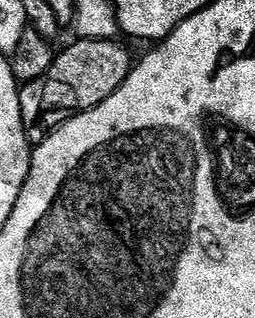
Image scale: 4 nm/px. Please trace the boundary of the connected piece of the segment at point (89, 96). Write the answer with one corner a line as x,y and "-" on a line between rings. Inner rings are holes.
77,39
73,41
73,44
62,55
60,52
54,58
51,69
47,69
43,78
24,84
20,88
19,105
25,133
29,137
30,144
40,143
50,131
57,130
71,117
95,109
103,101
107,101
107,97
111,97
111,93
115,93
115,89
119,89
119,85
123,85
123,81
134,66
135,59
129,56
128,49
121,44
121,41
110,39

